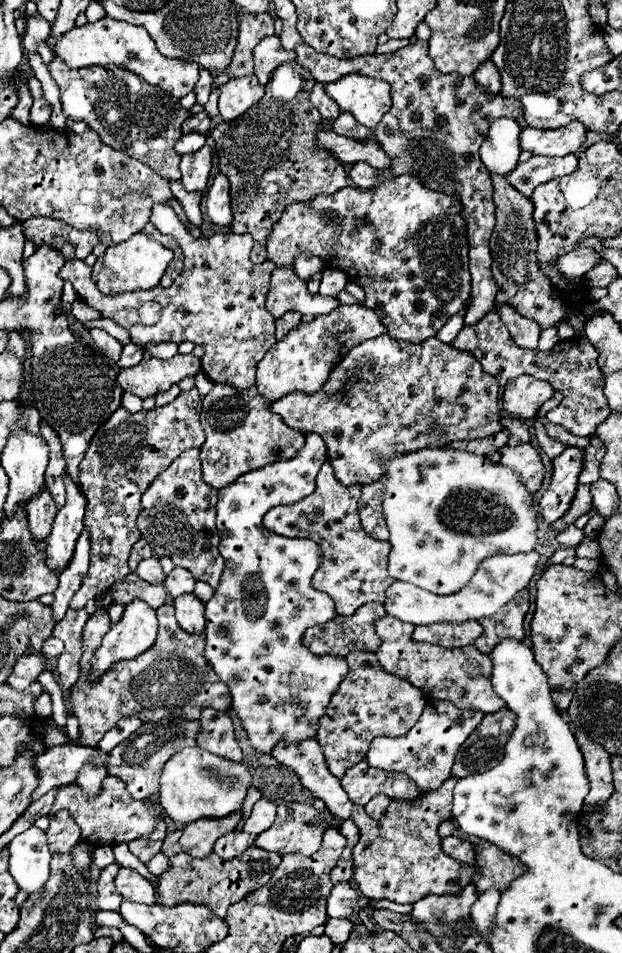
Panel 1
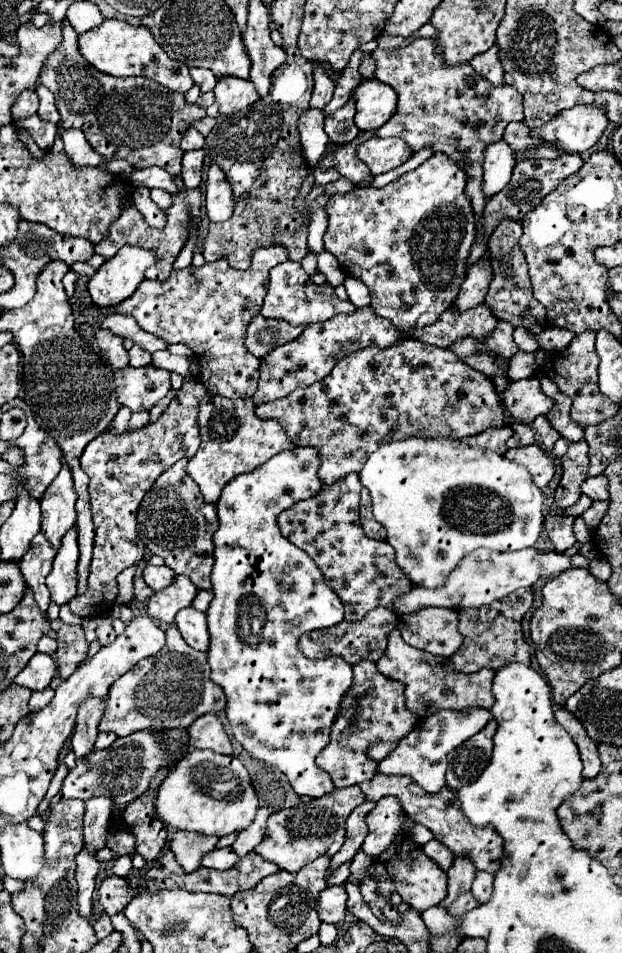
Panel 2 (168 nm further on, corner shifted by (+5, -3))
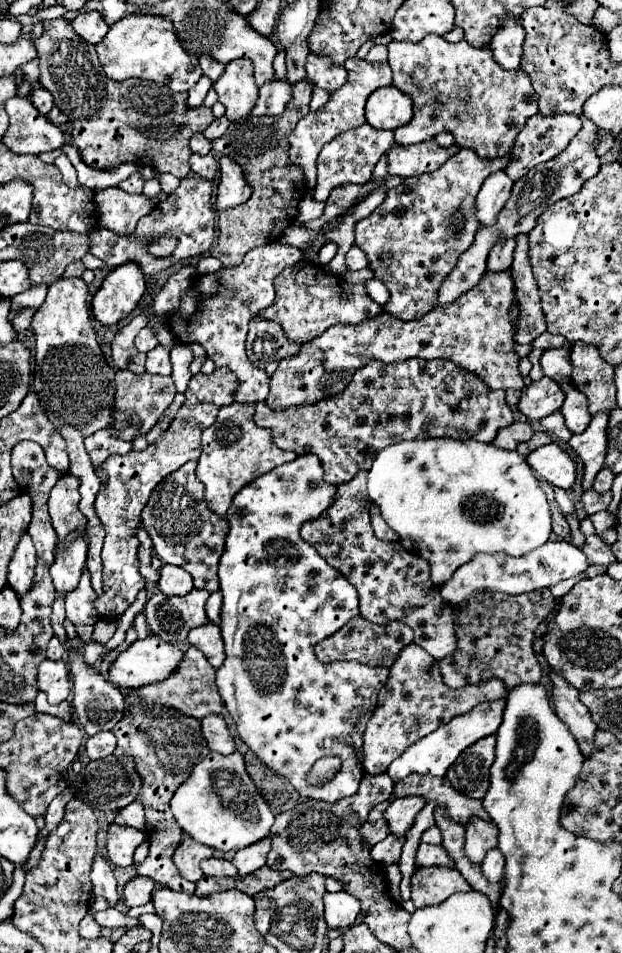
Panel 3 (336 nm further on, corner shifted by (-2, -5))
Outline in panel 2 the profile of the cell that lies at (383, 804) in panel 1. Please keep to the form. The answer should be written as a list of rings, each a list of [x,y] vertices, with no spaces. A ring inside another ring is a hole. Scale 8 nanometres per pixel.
[[[392,796],[380,798],[376,802],[374,810],[366,816],[366,824],[368,824],[370,832],[362,844],[362,850],[370,856],[378,856],[380,852],[384,852],[400,830],[402,814],[404,812],[396,798],[392,798]]]

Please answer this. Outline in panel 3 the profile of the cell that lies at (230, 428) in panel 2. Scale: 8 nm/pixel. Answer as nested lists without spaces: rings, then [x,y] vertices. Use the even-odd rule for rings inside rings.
[[[233,402],[221,406],[217,422],[203,430],[201,438],[201,458],[197,464],[197,476],[205,484],[205,502],[219,518],[227,518],[227,508],[231,506],[235,494],[253,482],[255,478],[271,472],[273,468],[287,464],[297,458],[295,452],[285,452],[271,442],[271,430],[259,428],[253,422],[253,404]]]

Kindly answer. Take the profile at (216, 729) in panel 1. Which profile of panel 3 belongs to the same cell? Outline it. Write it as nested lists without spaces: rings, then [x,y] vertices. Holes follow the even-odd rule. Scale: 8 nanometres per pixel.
[[[207,716],[201,720],[203,722],[203,736],[207,740],[207,746],[213,750],[213,752],[219,752],[219,754],[231,754],[235,752],[235,744],[233,744],[233,738],[227,730],[227,724],[221,716]]]

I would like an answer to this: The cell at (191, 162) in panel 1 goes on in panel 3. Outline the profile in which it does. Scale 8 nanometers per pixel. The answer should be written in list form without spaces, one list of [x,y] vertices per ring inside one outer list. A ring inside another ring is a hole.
[[[191,154],[191,158],[189,158],[189,166],[191,166],[193,172],[197,172],[199,176],[209,178],[209,180],[213,180],[215,174],[217,174],[217,162],[215,162],[213,154],[207,154],[207,156]]]

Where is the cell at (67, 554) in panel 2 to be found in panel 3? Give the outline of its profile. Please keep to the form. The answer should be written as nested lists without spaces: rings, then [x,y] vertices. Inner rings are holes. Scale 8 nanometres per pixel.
[[[83,570],[79,586],[73,592],[69,592],[65,598],[67,618],[77,628],[77,638],[83,642],[83,646],[95,642],[93,640],[93,626],[101,620],[99,612],[93,608],[95,598],[97,598],[97,594],[91,586],[91,578],[89,578],[87,570]]]

